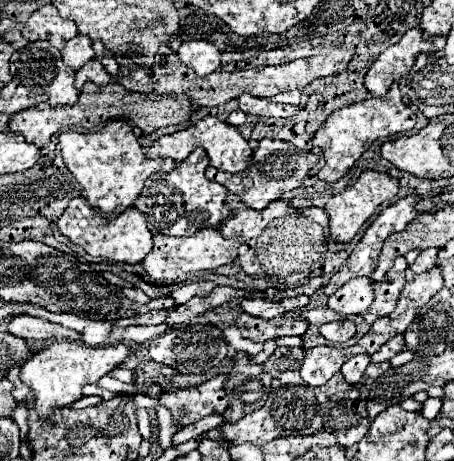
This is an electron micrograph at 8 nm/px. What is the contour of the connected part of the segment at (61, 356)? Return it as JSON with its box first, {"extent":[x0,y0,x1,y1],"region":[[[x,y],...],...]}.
{"extent":[19,340,129,416],"region":[[[57,340],[47,348],[31,354],[31,358],[21,366],[19,378],[37,394],[35,408],[39,416],[47,416],[53,408],[65,408],[81,398],[81,388],[85,384],[95,384],[99,378],[109,374],[115,366],[119,366],[129,354],[129,348],[123,344],[117,346],[81,346],[69,340]]]}

